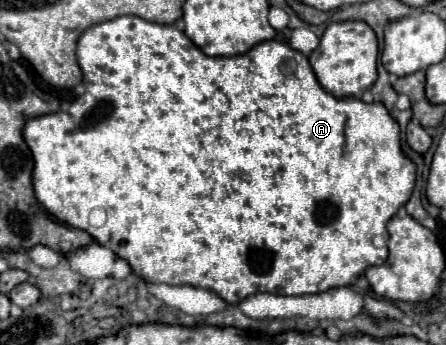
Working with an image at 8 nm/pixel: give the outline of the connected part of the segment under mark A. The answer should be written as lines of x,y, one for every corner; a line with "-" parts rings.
120,16
120,18
114,18
114,20
108,20
108,22
102,22
102,24
96,24
92,28
88,28
80,40
78,40
78,50
76,50
76,58
78,58
78,64
84,72
84,86
86,86
86,94
82,94
78,100
72,102
70,106
70,120
54,120
56,114
50,114
50,116
38,116
38,118
32,118
28,120
28,124
24,126
24,140
26,144
30,146
32,150
32,156
34,156
34,192
36,192
36,198
40,200
40,204
50,212
54,214
54,218
58,222
66,222
68,226
74,226
74,228
80,228
80,230
86,230
98,244
110,248
112,252
116,252
120,258
128,260
132,264
132,270
134,274
138,274
140,278
148,280
148,282
154,282
154,284
172,284
172,286
180,286
180,284
188,284
188,286
196,286
196,288
208,288
208,290
214,290
220,298
224,298
228,304
238,304
242,302
244,298
252,296
252,294
262,294
262,292
268,292
268,294
278,294
278,296
300,296
300,294
318,294
318,292
324,292
324,290
330,290
330,288
338,288
338,286
352,286
356,284
356,280
366,272
366,268
370,266
376,266
376,264
384,264
386,258
388,258
388,248
386,248
386,240
388,240
388,230
386,230
386,224
390,222
390,218
394,218
398,214
398,210
410,200
412,196
412,190
414,190
414,184
416,184
416,164
402,152
402,144
400,144
400,126
398,122
390,116
390,112
386,110
386,106
382,102
372,102
372,104
366,104
362,102
360,98
336,98
334,94
326,92
314,72
312,72
312,66
308,62
308,58
294,50
288,42
280,42
280,40
270,40
270,42
262,42
258,46
254,46
250,52
246,54
240,54
240,56
206,56
198,46
192,44
192,40
180,32
178,28
174,26
162,26
162,24
156,24
156,22
148,22
144,18
138,18
138,16

